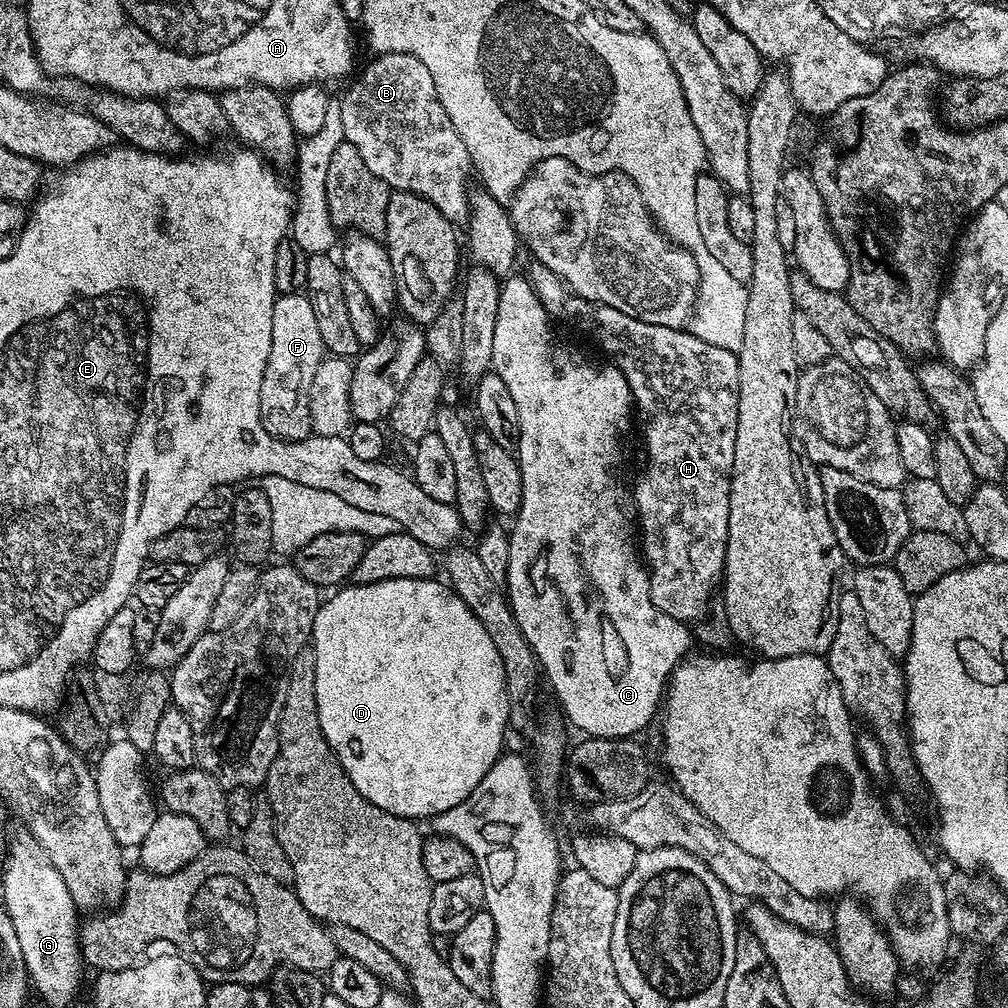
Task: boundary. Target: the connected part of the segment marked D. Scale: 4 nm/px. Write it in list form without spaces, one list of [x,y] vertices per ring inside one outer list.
[[[439,579],[383,580],[373,584],[352,584],[333,591],[332,597],[325,599],[316,612],[312,623],[312,634],[315,639],[316,654],[316,701],[318,702],[318,718],[322,726],[322,734],[332,748],[332,753],[340,759],[340,765],[346,770],[350,782],[374,806],[382,806],[395,816],[409,818],[431,818],[439,812],[458,806],[486,778],[486,770],[494,766],[494,762],[502,755],[500,747],[504,744],[504,731],[510,728],[510,701],[506,674],[502,666],[502,658],[494,642],[490,642],[490,634],[486,634],[486,626],[474,618],[470,606],[462,602],[447,583]]]

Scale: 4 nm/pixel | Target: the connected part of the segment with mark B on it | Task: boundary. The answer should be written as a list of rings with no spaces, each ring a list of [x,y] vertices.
[[[382,52],[373,55],[371,58],[373,60],[360,73],[358,73],[359,71],[355,73],[355,76],[357,75],[356,81],[345,90],[344,96],[342,95],[340,100],[342,130],[344,131],[345,141],[358,146],[358,154],[362,154],[362,162],[366,162],[366,166],[370,166],[370,170],[374,170],[374,174],[378,174],[378,178],[382,178],[382,182],[386,182],[389,189],[420,195],[426,202],[433,203],[453,225],[467,225],[468,209],[470,207],[468,172],[470,176],[473,171],[472,159],[470,154],[466,154],[466,145],[462,142],[462,138],[458,138],[458,130],[454,130],[454,122],[450,122],[446,110],[442,110],[442,102],[438,98],[438,90],[434,90],[434,78],[430,78],[430,70],[426,70],[426,66],[422,66],[422,62],[418,62],[418,58],[414,58],[411,54]]]

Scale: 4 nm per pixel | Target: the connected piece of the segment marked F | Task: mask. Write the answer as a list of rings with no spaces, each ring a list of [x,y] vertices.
[[[279,295],[271,322],[271,350],[259,387],[259,414],[267,432],[278,440],[292,443],[311,435],[309,414],[310,386],[326,349],[318,329],[318,320],[307,295]]]

